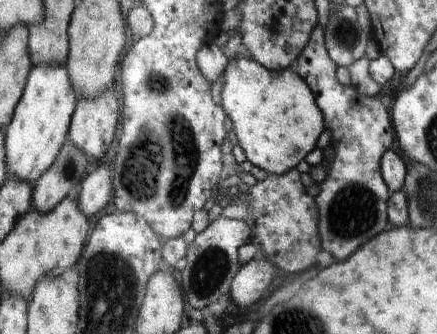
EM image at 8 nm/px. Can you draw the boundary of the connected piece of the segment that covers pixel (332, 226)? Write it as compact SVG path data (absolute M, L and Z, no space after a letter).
M317 24L311 32L307 46L301 51L293 68L297 75L311 88L315 103L322 113L326 130L331 132L331 157L327 159L327 171L324 180L317 183L320 186L319 193L314 197L318 209L318 236L320 247L330 253L335 259L345 261L353 251L357 251L365 241L373 239L377 233L391 227L388 218L387 202L390 191L383 181L380 172L381 156L391 147L396 146L394 125L383 103L375 96L362 94L352 84L343 85L336 78L334 61L331 59L324 42L323 24Z

